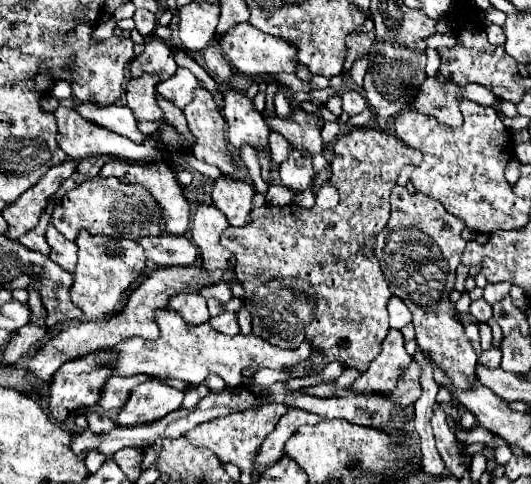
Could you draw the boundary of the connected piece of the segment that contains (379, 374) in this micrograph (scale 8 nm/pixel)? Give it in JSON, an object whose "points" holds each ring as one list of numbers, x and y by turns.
{"points":[[389,330,381,354,371,362,369,370,351,384,349,394,371,396,373,392,391,392,397,388,397,380,409,364,411,356,405,352,403,334,399,330]]}

